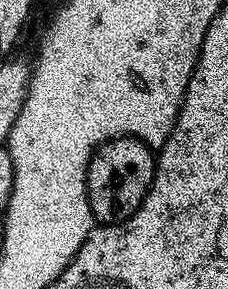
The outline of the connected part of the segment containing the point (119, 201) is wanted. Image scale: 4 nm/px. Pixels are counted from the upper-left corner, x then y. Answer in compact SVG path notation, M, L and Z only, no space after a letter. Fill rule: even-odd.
M116 137L105 141L88 164L88 208L100 225L115 225L124 221L144 201L156 174L156 157L153 150L136 137Z

